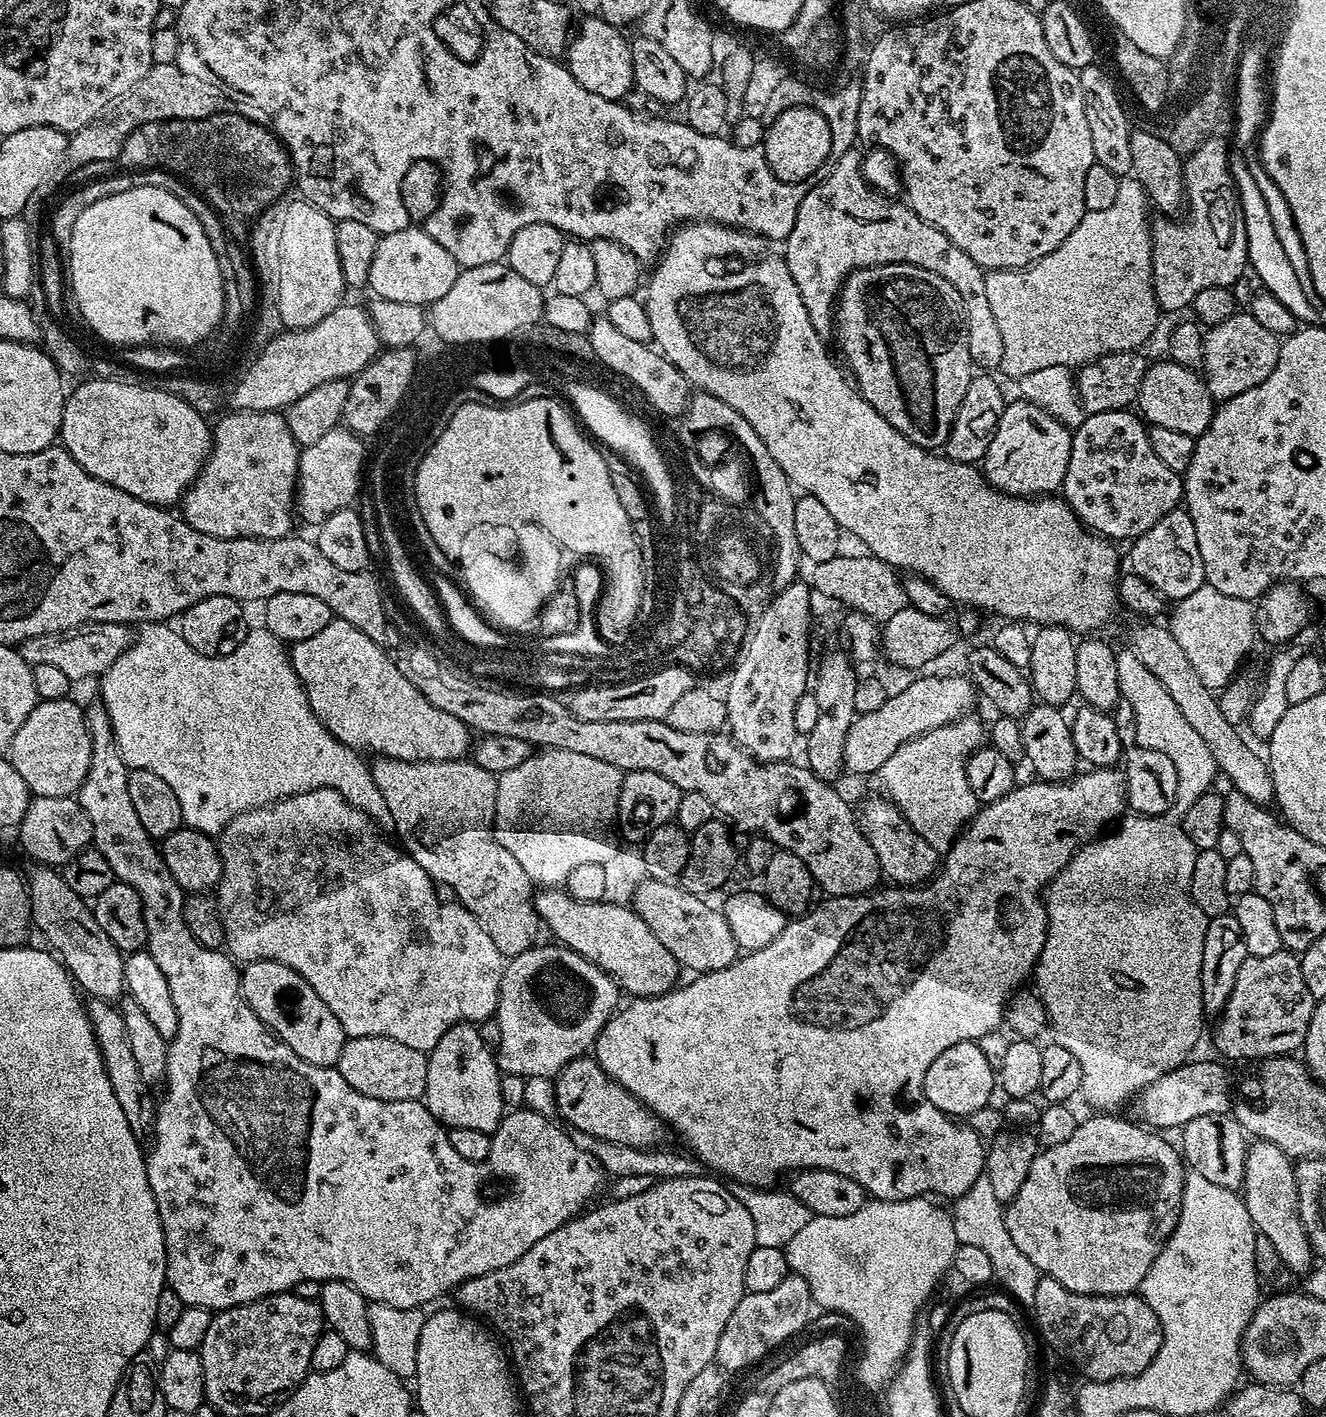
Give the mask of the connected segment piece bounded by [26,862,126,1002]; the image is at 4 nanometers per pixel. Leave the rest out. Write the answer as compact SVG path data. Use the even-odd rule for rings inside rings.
M39 862L33 863L31 866L33 868L26 872L26 883L35 931L38 930L44 935L45 942L43 941L43 943L55 953L65 970L71 974L81 993L89 992L87 995L96 1000L119 1001L126 992L124 986L125 953L120 952L118 946L114 946L114 942L110 942L110 937L102 931L102 926L98 926L89 901L85 897L74 894L74 890L70 890L70 886L66 886L63 875L55 867Z

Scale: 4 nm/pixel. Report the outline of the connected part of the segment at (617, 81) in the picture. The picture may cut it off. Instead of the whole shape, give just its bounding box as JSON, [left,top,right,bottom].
[566,14,634,100]

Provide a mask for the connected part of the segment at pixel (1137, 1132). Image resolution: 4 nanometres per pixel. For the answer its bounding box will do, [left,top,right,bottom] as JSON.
[1004,1114,1186,1296]

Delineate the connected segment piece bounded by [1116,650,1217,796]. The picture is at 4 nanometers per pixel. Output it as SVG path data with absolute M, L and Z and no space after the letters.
M1131 650L1117 651L1116 661L1121 697L1134 706L1137 745L1168 752L1180 770L1188 768L1186 788L1189 788L1192 796L1201 796L1203 792L1209 791L1217 767L1214 754L1210 754L1210 746L1206 746L1202 734L1198 734L1198 730L1194 730L1194 726L1190 726L1190 722L1182 718L1182 710L1178 710L1178 706L1174 706L1174 698L1166 694L1166 686L1162 686L1162 682L1154 678L1154 674L1150 674L1150 670L1142 666L1142 662L1138 662L1138 658Z

